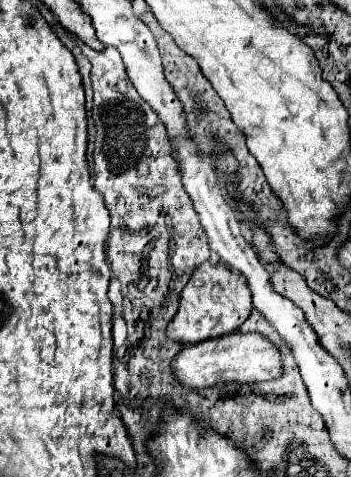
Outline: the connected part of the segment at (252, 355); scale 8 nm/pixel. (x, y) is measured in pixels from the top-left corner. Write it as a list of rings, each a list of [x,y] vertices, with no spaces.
[[[228,333],[198,345],[186,345],[172,361],[178,381],[190,389],[206,389],[216,383],[256,383],[282,377],[282,353],[262,333]]]

